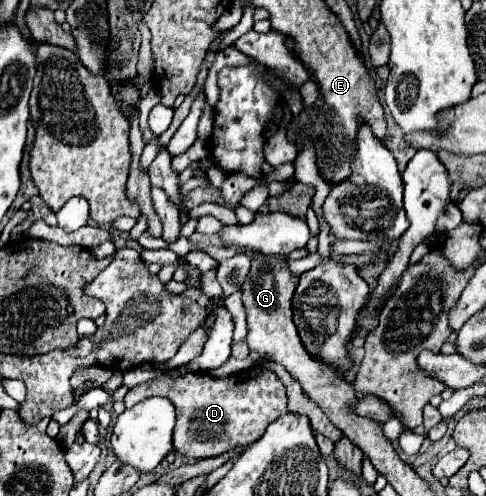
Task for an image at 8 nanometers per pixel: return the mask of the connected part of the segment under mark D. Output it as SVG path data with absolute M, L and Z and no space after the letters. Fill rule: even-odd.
M252 367L246 373L230 375L224 379L206 373L188 373L180 377L156 377L142 385L132 387L124 403L134 407L148 397L166 397L176 407L174 425L174 449L190 459L218 457L234 447L246 447L258 441L266 427L288 413L286 391L280 379L268 367Z

